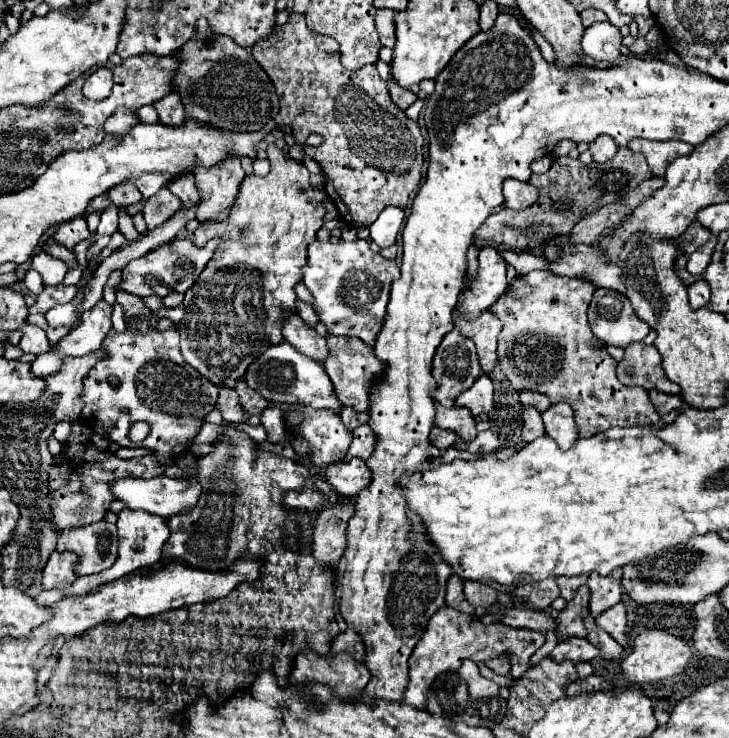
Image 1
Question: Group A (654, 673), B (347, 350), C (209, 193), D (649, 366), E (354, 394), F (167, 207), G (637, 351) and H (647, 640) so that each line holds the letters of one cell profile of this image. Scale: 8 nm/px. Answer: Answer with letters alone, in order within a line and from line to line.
A H
B E
C
D G
F

